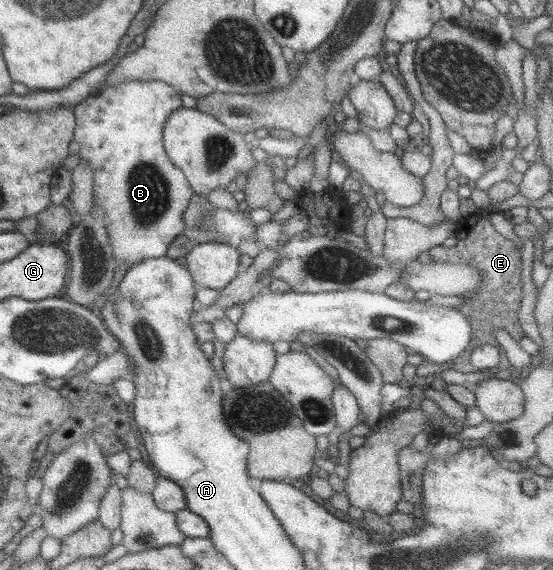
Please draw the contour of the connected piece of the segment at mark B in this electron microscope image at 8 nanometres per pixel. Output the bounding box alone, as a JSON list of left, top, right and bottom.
[73,81,194,268]

